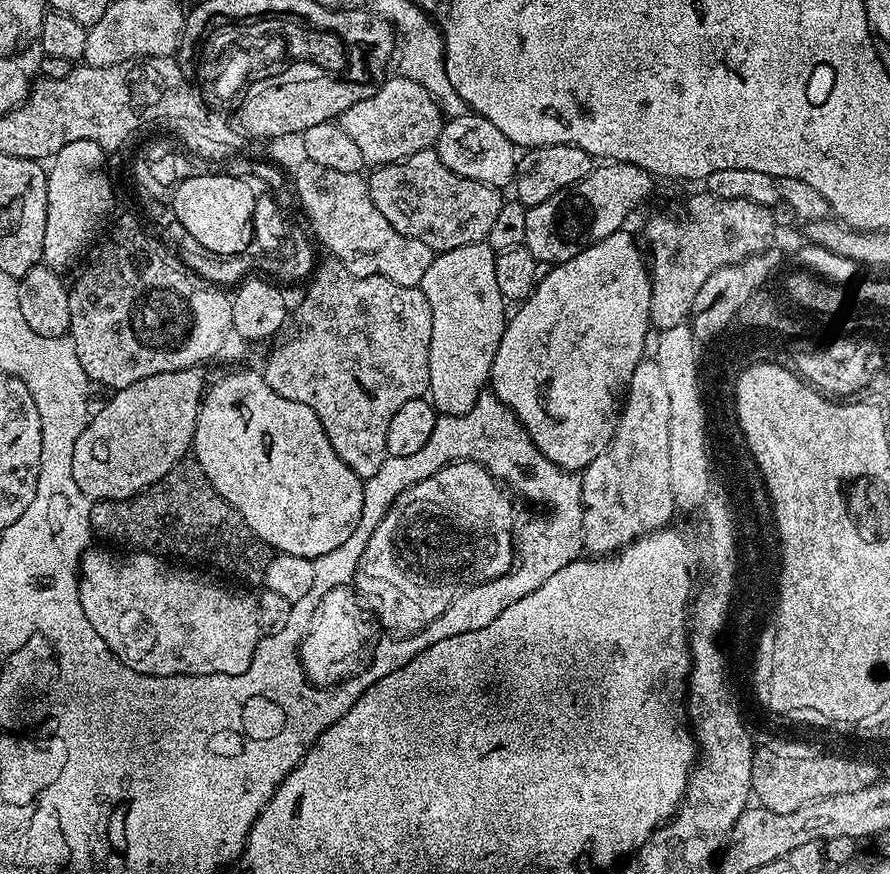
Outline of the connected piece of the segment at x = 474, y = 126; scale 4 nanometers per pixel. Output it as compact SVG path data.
M469 114L451 117L441 128L434 147L441 162L462 178L474 178L474 182L489 184L501 190L507 189L507 184L509 187L515 181L518 149L485 116Z

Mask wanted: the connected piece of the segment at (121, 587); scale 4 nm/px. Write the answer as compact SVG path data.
M177 466L171 468L164 479L157 484L152 484L144 492L140 492L137 496L131 496L129 500L98 500L93 503L90 510L90 526L93 533L97 537L100 536L104 540L113 540L116 544L129 544L132 548L141 548L144 552L128 552L123 556L120 552L107 552L104 548L89 547L84 557L80 559L80 601L82 602L82 610L86 614L86 622L90 622L90 626L94 626L94 630L98 630L98 638L102 638L102 642L106 642L108 649L112 651L123 664L130 666L130 670L134 670L138 674L146 674L147 676L237 676L245 672L250 666L254 650L261 642L260 627L258 626L258 602L253 593L239 592L236 588L227 588L224 584L219 584L216 580L207 580L204 576L199 576L196 572L191 572L188 568L171 568L164 560L159 560L152 552L157 552L160 556L172 556L177 552L184 560L208 560L212 556L212 547L215 546L216 540L229 540L230 543L236 544L239 540L253 539L250 526L246 526L246 522L240 517L232 507L226 503L218 494L218 490L214 490L214 486L206 478L206 474L198 466L192 468L184 468L185 466Z

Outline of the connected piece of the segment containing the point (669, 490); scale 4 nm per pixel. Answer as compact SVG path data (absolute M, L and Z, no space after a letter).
M645 358L628 383L615 438L580 476L584 548L592 551L589 553L597 557L615 554L639 536L673 523L672 511L677 511L678 501L672 486L671 441L666 381L655 359Z

